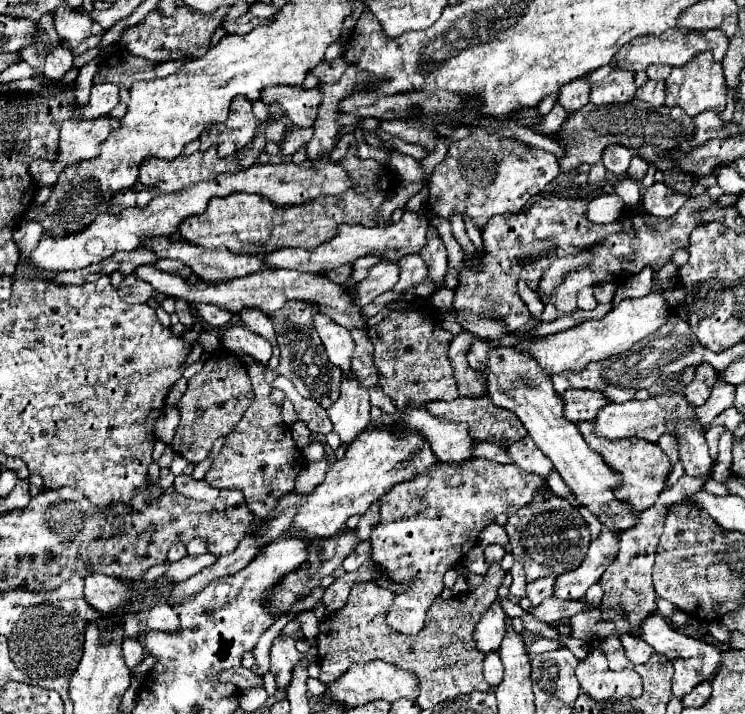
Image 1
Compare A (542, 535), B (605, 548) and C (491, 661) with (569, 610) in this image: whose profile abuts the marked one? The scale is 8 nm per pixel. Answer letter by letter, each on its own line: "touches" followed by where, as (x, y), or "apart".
A: apart
B: touches (565, 599)
C: apart

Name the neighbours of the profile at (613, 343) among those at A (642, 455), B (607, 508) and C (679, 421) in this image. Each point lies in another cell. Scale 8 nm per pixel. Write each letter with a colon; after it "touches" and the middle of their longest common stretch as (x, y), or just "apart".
A: apart
B: touches (534, 360)
C: apart

